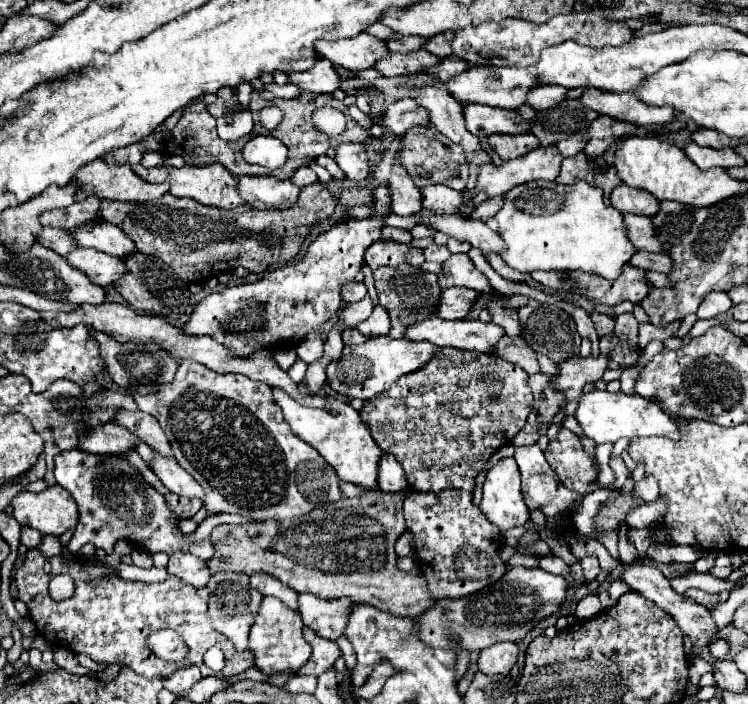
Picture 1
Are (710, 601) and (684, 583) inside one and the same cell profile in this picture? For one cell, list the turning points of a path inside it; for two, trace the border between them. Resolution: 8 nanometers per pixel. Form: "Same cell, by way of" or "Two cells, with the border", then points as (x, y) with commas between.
Two cells, with the border (686, 593), (691, 588), (699, 589), (705, 591), (706, 593), (716, 595), (719, 595), (723, 592), (728, 593)

